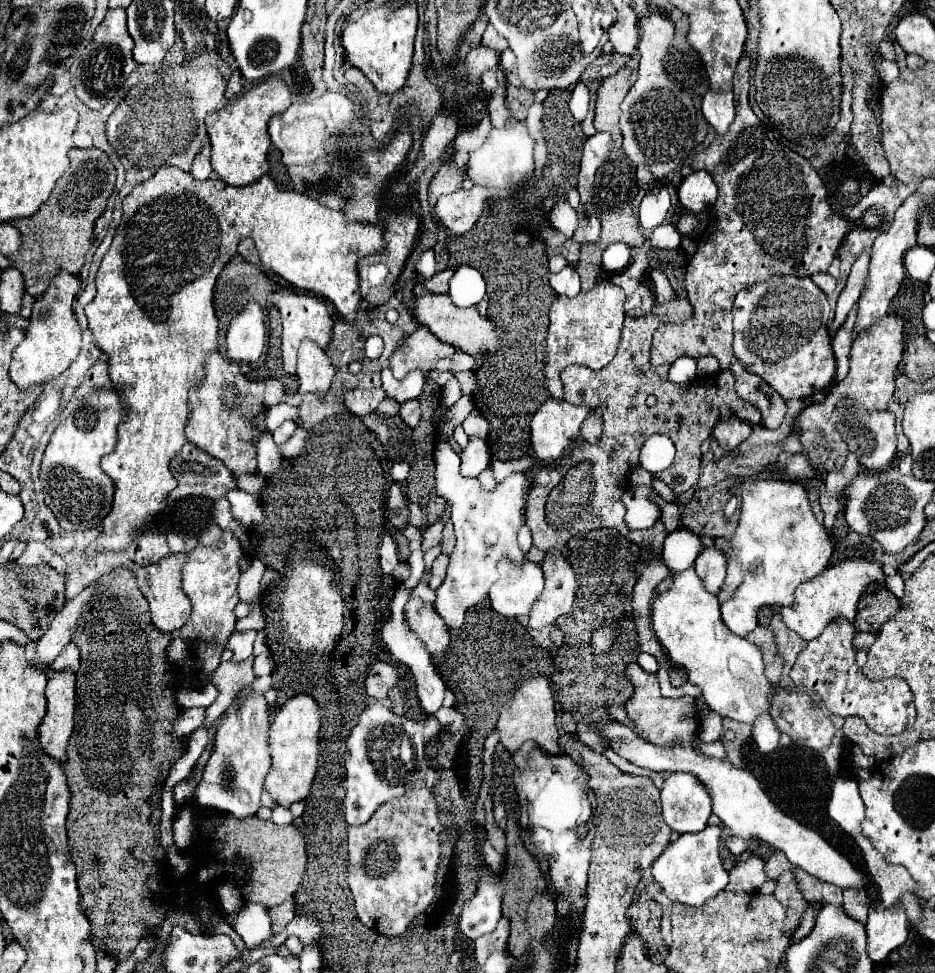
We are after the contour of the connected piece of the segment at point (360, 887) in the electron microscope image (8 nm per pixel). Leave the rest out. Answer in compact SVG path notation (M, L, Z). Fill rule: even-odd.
M423 783L383 803L365 825L349 827L349 889L363 925L383 935L399 935L429 907L435 897L439 833L437 803Z

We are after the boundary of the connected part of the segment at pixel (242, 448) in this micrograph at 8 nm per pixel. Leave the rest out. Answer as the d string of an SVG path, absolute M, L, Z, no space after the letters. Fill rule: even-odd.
M211 351L205 361L205 377L189 391L189 421L185 427L187 439L221 459L233 473L257 471L255 443L265 433L265 405L261 403L265 385L249 381L235 363L227 361L219 351Z

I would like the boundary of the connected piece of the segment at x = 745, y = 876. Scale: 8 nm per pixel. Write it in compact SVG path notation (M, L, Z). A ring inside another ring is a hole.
M749 857L743 863L737 863L729 871L729 885L727 891L747 891L757 893L765 883L767 875L763 871L763 861L759 857Z

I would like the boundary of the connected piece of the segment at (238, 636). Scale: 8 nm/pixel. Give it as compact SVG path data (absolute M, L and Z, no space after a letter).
M235 631L227 641L227 649L233 651L233 659L241 661L251 655L253 641L255 641L255 631L243 631L243 633Z

